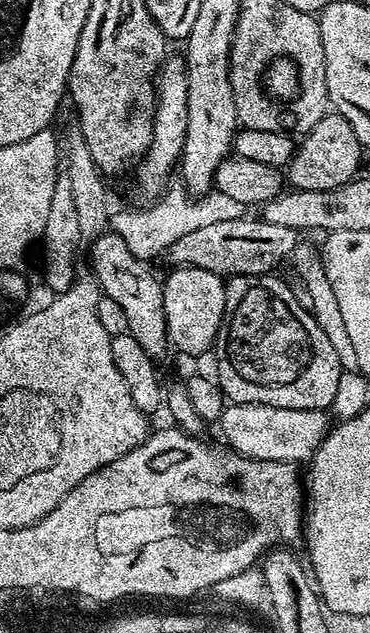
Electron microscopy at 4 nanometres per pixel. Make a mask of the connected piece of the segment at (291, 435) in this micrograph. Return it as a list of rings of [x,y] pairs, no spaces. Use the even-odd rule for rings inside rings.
[[[230,403],[223,409],[219,428],[228,447],[247,458],[270,462],[308,461],[331,430],[324,410],[273,408],[272,405]]]

